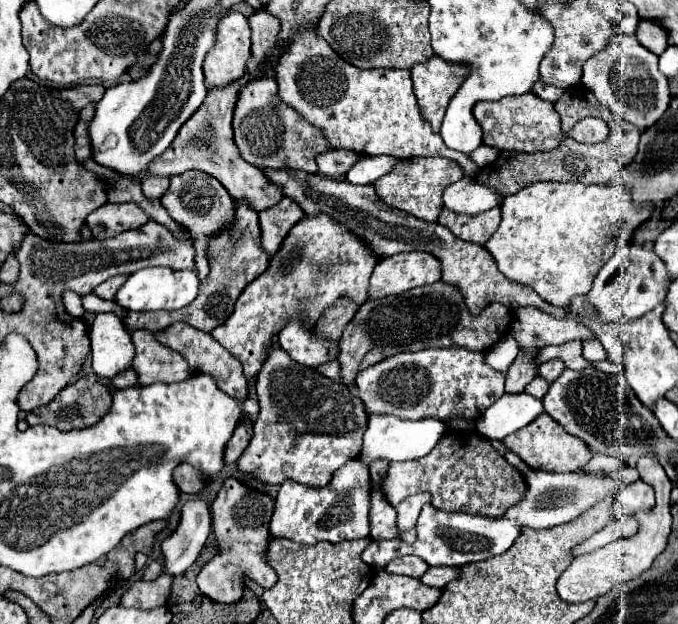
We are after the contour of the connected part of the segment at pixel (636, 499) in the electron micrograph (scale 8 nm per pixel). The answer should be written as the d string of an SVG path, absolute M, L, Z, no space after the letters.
M635 480L633 484L625 486L613 504L615 518L631 516L635 510L645 510L655 506L655 490L653 486L645 484L643 480Z

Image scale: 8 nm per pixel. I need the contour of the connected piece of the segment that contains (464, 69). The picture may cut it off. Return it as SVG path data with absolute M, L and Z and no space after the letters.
M433 56L429 62L411 68L421 116L431 124L435 134L439 134L443 114L453 94L457 94L457 90L465 82L465 76L469 76L469 66L447 62L439 56Z

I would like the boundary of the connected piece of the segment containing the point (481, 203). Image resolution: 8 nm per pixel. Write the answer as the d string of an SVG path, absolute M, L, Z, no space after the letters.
M465 177L445 186L443 204L445 204L445 208L449 208L457 214L473 216L473 214L481 214L485 210L491 210L491 208L499 206L501 200L487 186L471 177Z

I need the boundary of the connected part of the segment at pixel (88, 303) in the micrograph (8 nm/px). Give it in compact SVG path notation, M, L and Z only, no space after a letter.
M87 294L87 296L83 298L83 308L85 308L87 312L91 312L91 314L113 312L113 314L117 314L119 318L125 318L125 316L129 314L129 312L127 312L125 308L121 308L115 300L103 300L103 298L95 296L95 294Z

